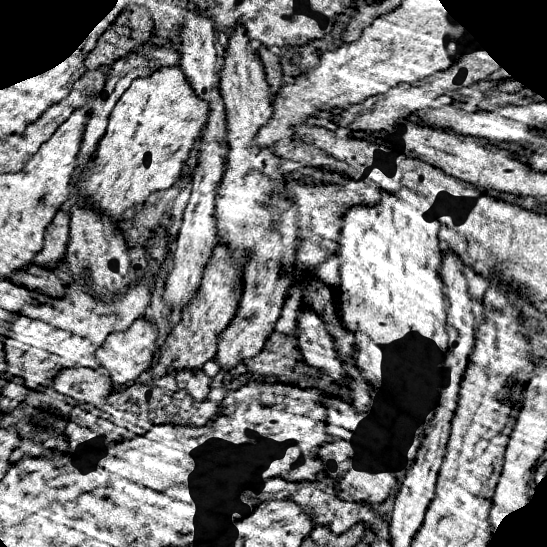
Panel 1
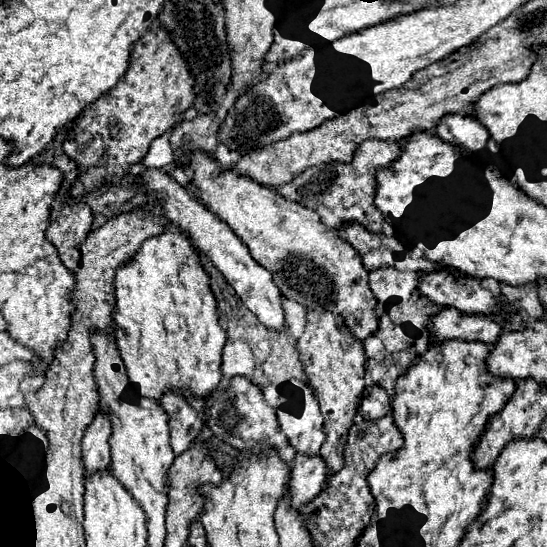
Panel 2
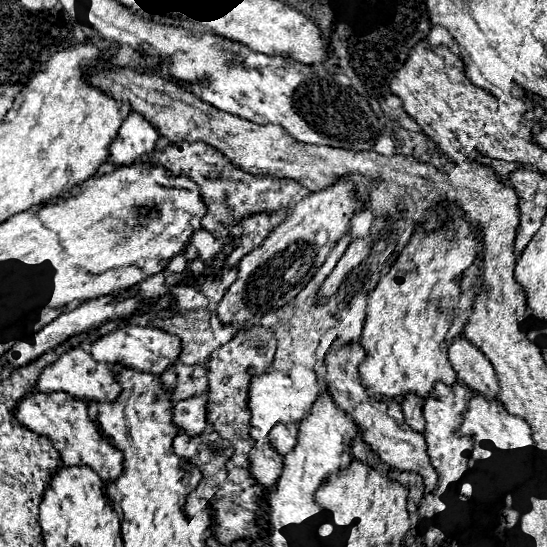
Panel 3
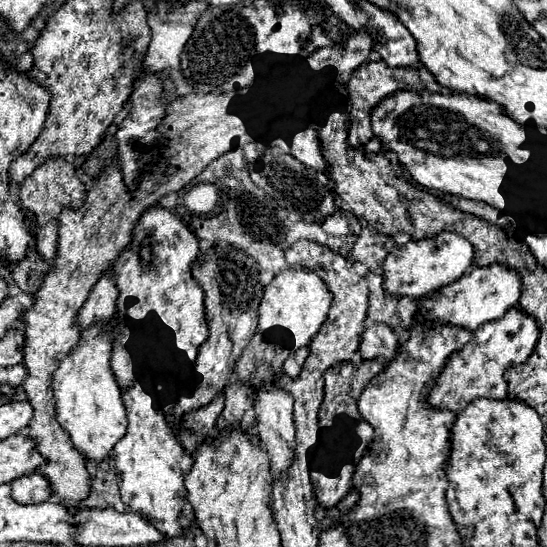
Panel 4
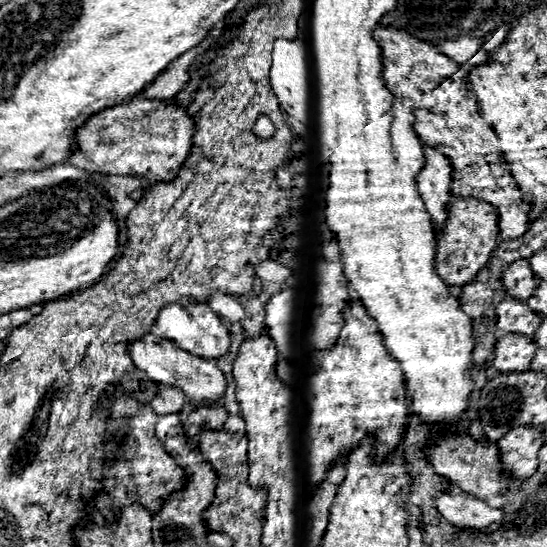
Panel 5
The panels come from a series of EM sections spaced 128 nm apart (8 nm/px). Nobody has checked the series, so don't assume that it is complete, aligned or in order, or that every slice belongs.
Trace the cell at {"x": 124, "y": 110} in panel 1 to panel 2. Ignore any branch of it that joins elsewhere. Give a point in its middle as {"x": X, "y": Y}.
{"x": 169, "y": 334}

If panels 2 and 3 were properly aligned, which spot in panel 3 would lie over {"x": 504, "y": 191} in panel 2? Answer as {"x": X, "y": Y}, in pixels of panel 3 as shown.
{"x": 84, "y": 205}

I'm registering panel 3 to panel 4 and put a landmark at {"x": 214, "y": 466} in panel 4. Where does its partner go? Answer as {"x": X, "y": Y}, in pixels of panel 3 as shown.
{"x": 380, "y": 519}

